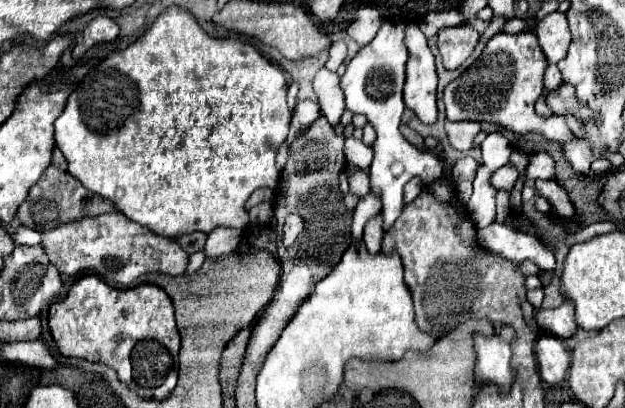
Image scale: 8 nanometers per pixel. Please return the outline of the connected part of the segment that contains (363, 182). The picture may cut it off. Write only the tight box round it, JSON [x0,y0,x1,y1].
[345,165,369,199]

